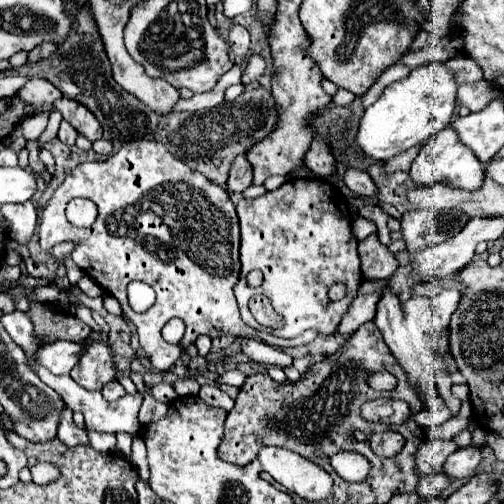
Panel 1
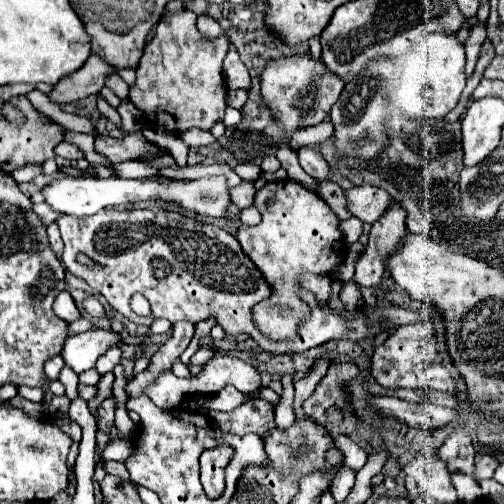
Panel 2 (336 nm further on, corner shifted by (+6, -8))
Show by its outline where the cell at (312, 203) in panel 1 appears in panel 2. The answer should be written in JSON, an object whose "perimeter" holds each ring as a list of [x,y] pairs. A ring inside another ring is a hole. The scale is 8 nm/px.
{"perimeter":[[[281,180],[265,184],[261,190],[257,190],[253,206],[261,212],[263,220],[257,226],[241,224],[237,230],[237,240],[273,290],[267,300],[253,306],[253,324],[263,336],[269,336],[269,340],[285,342],[285,338],[297,336],[299,326],[309,318],[309,306],[299,298],[299,276],[305,272],[333,274],[347,256],[347,244],[339,228],[341,220],[335,216],[335,212],[331,212],[329,204],[297,182]],[[267,198],[275,198],[275,204],[267,206]],[[281,302],[285,306],[293,306],[289,316],[275,316],[273,306]]]}

